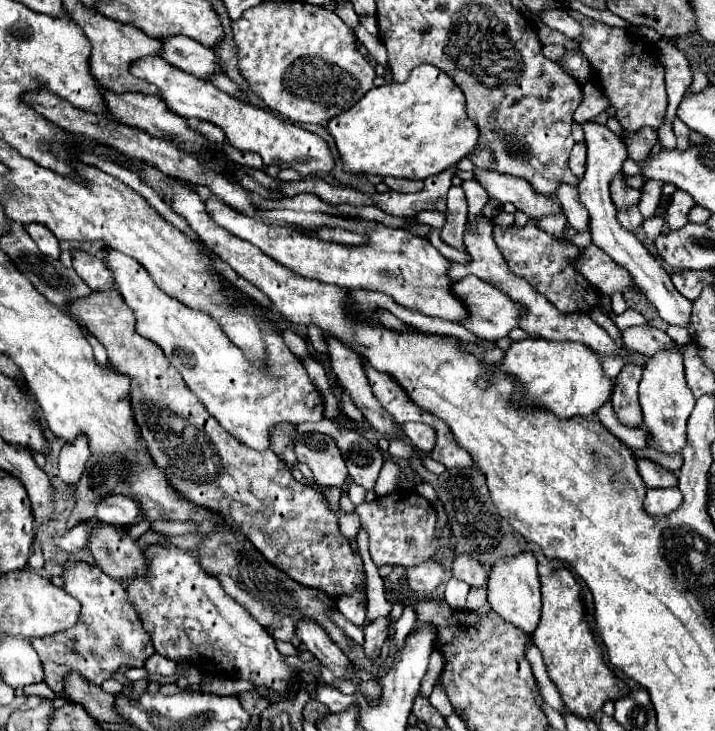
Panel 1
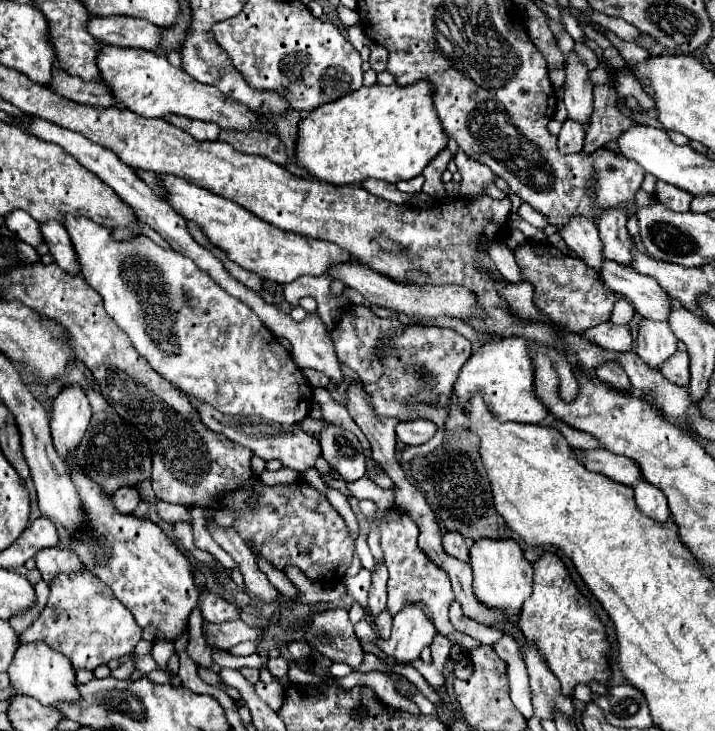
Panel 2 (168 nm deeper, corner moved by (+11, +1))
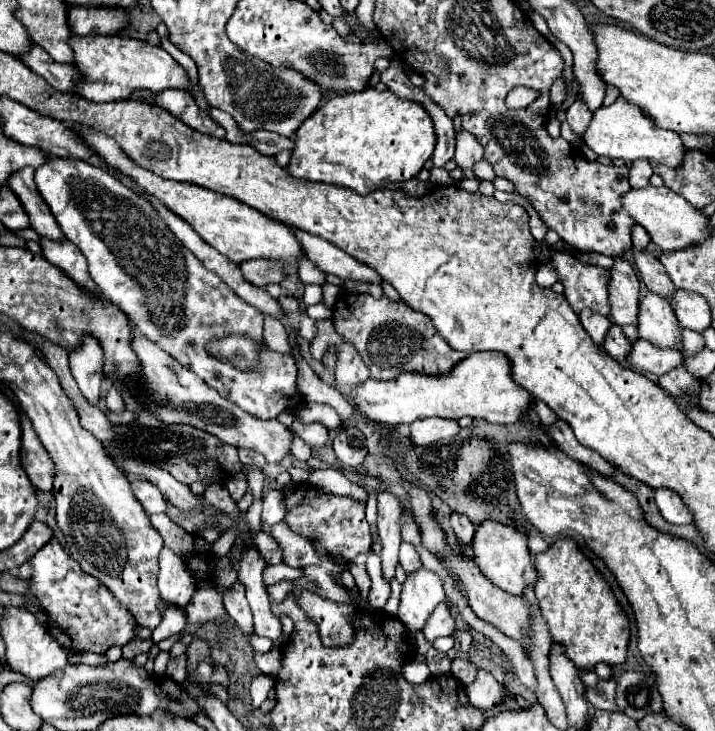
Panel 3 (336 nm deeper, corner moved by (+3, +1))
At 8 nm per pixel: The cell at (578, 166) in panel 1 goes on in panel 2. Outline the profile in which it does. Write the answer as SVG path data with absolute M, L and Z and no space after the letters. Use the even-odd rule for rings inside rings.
M570 118L564 120L562 124L562 130L558 134L558 150L562 154L576 154L582 150L584 146L584 124L580 122L572 122Z

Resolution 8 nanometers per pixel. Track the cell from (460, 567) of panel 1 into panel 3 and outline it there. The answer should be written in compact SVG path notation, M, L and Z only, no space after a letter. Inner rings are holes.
M452 514L452 516L450 516L450 522L452 522L452 528L454 528L454 534L456 534L458 542L460 542L462 546L472 544L476 526L474 526L466 516L462 516L462 514Z

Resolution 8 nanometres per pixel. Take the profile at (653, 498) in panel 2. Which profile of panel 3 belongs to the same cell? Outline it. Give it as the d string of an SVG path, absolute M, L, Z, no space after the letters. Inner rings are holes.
M656 488L654 500L656 500L658 510L660 510L660 514L664 516L666 522L670 522L670 524L690 524L692 522L690 512L686 510L686 506L682 504L680 496L674 490Z

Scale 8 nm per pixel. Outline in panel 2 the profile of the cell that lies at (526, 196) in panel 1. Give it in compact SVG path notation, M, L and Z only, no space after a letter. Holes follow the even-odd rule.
M458 148L456 156L454 156L454 162L458 166L458 172L462 174L462 190L460 190L460 196L462 198L476 198L482 194L482 186L494 182L494 174L492 170L488 170L488 166L472 160L472 158L466 158L466 154Z

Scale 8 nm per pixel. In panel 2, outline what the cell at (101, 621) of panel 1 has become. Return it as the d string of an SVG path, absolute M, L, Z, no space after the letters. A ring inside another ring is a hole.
M44 548L36 554L36 568L50 588L50 598L40 618L20 636L22 642L44 642L62 652L74 668L94 670L112 658L130 654L142 638L140 626L118 598L96 576L92 576L78 556L68 548Z

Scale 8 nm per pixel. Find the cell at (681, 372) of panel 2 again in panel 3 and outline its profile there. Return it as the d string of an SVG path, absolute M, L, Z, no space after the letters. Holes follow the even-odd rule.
M638 340L632 346L632 354L628 356L628 366L644 368L656 376L662 376L682 364L682 354L676 350L660 350L650 342Z

